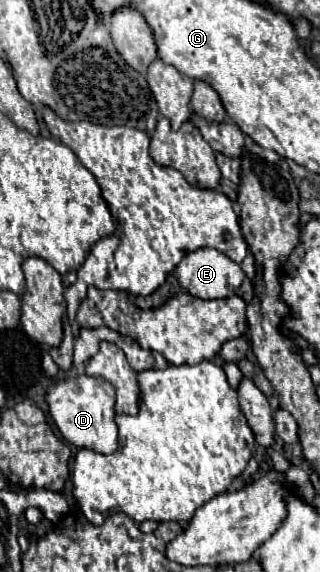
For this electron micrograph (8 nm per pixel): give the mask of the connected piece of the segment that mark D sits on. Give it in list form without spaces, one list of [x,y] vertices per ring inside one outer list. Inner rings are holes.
[[[77,375],[73,379],[53,383],[45,401],[49,405],[49,415],[55,421],[61,435],[75,447],[93,449],[97,453],[113,453],[117,449],[117,427],[115,427],[115,389],[109,381],[101,377]]]

